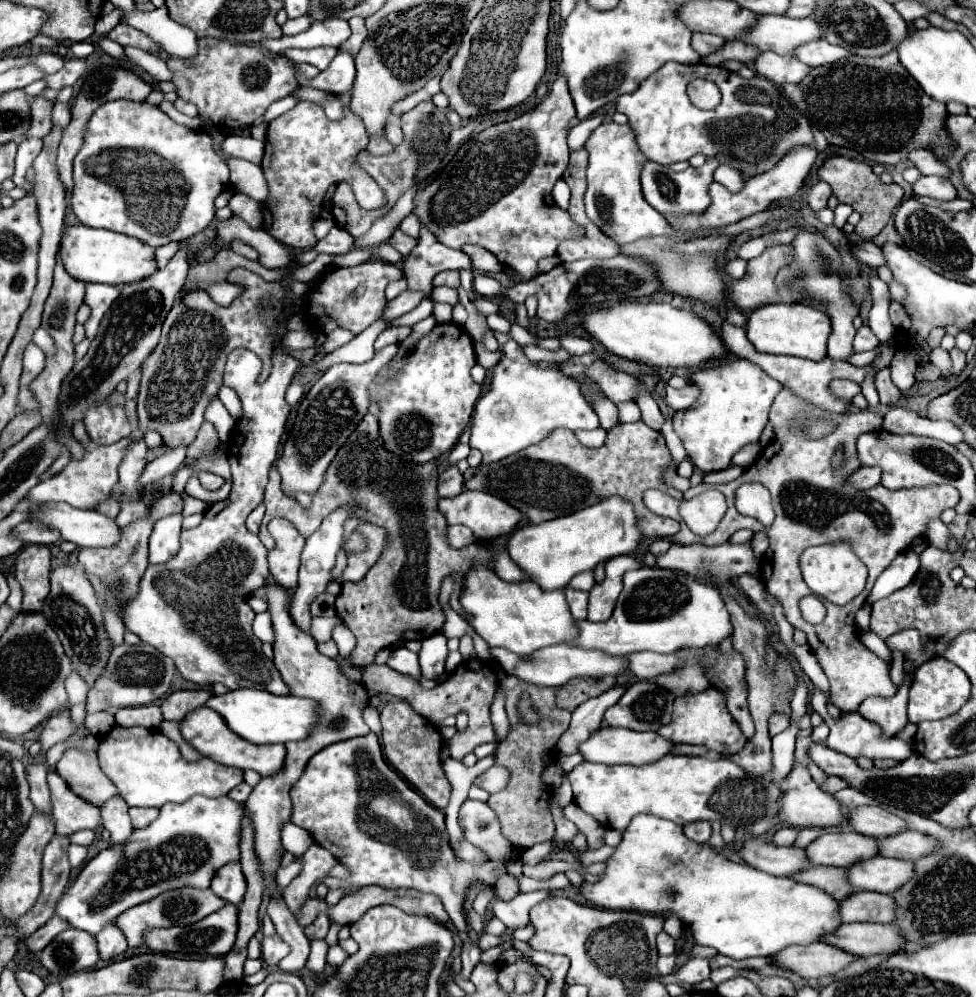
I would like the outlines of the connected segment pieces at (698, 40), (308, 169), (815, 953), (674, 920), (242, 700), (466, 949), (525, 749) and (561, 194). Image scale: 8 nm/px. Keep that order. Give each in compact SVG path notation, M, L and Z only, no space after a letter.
M693 33L693 39L691 39L691 45L693 45L693 49L695 49L699 55L713 53L713 51L719 49L723 43L725 43L723 37L705 35L705 33Z
M339 95L339 99L345 103L345 117L341 121L329 121L319 105L309 103L309 101L299 101L291 111L273 119L267 129L265 157L263 157L261 169L263 169L263 175L269 185L269 197L267 197L267 201L261 203L263 229L271 237L275 237L277 241L281 241L293 249L311 249L317 243L313 234L313 223L315 223L313 211L319 205L323 205L325 193L327 193L329 185L333 185L333 183L349 179L357 202L365 210L379 209L381 205L385 205L383 189L373 181L373 177L355 165L355 157L357 157L359 149L365 149L369 143L365 125L361 123L359 117L355 117L355 113L349 111L349 95Z
M811 943L811 945L789 945L771 959L773 965L783 971L795 973L803 979L809 977L817 979L823 975L837 973L853 959L853 955L825 943Z
M670 913L663 924L663 931L674 939L677 939L681 936L681 932L683 931L683 922L675 915L675 913Z
M235 689L225 695L213 695L207 707L215 709L225 721L227 727L245 741L251 743L287 743L307 737L313 729L313 723L319 721L319 705L311 699L299 699L291 695L273 695L265 689Z
M463 943L463 949L461 949L461 963L463 963L463 969L461 969L461 977L463 979L469 979L471 975L471 969L475 967L475 963L479 963L479 955L481 955L481 949L473 943Z
M507 677L503 681L505 687L505 711L509 717L509 735L507 739L503 739L497 747L497 755L495 755L495 765L503 765L511 775L509 775L509 783L503 791L493 793L487 801L487 805L497 813L499 821L501 821L501 831L503 835L511 841L513 847L523 847L529 849L535 843L543 843L543 841L551 841L553 833L555 833L555 825L549 813L549 787L541 781L541 771L545 769L545 763L541 761L541 753L543 751L551 751L555 749L555 741L565 733L571 713L563 711L555 705L555 691L553 687L531 687L531 701L533 705L539 709L541 713L541 721L537 725L523 725L517 719L517 699L521 697L521 693L527 693L529 687L527 683L519 681L517 677Z
M559 179L555 183L555 187L553 187L553 199L555 199L555 203L561 209L567 209L567 205L569 205L569 187L567 187L567 183L563 179Z

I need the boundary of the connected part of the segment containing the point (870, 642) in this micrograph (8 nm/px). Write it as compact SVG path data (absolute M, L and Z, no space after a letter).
M868 630L861 636L862 643L874 652L877 656L884 659L887 662L891 662L891 653L886 646L884 640L877 637L872 631Z

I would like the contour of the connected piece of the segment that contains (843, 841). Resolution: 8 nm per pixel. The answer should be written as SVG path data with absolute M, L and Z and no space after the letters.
M855 831L827 833L811 841L805 847L805 853L813 865L851 867L861 859L877 855L877 845L875 839L863 837Z

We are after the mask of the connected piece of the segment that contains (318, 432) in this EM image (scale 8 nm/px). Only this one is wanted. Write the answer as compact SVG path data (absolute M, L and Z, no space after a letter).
M387 345L375 353L375 357L361 365L339 363L329 367L323 377L311 387L311 391L299 403L297 419L287 435L283 445L283 455L277 461L277 469L281 473L281 487L285 493L293 491L307 491L315 493L323 483L323 473L327 465L333 461L339 447L347 441L351 431L361 423L365 417L371 399L369 399L369 385L375 379L377 371L387 365L397 353L397 345Z

